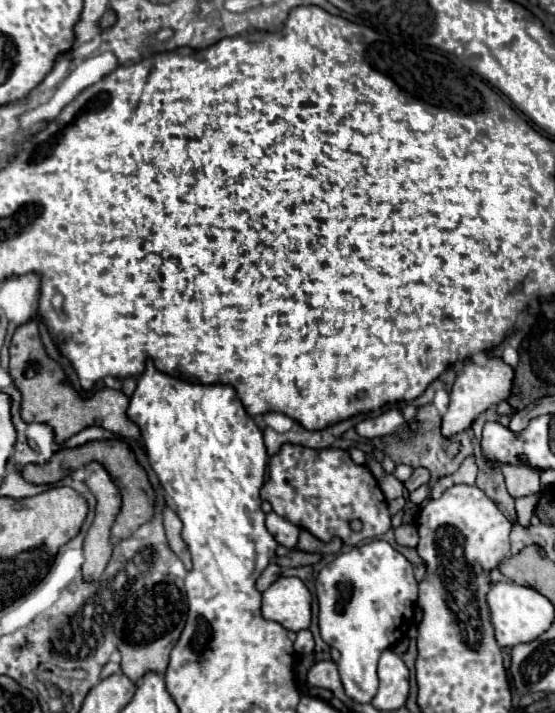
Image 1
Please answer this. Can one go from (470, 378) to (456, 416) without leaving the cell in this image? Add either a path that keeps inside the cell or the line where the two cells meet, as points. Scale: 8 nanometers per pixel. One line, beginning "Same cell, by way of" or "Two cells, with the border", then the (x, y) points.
Same cell, by way of (457, 415)

